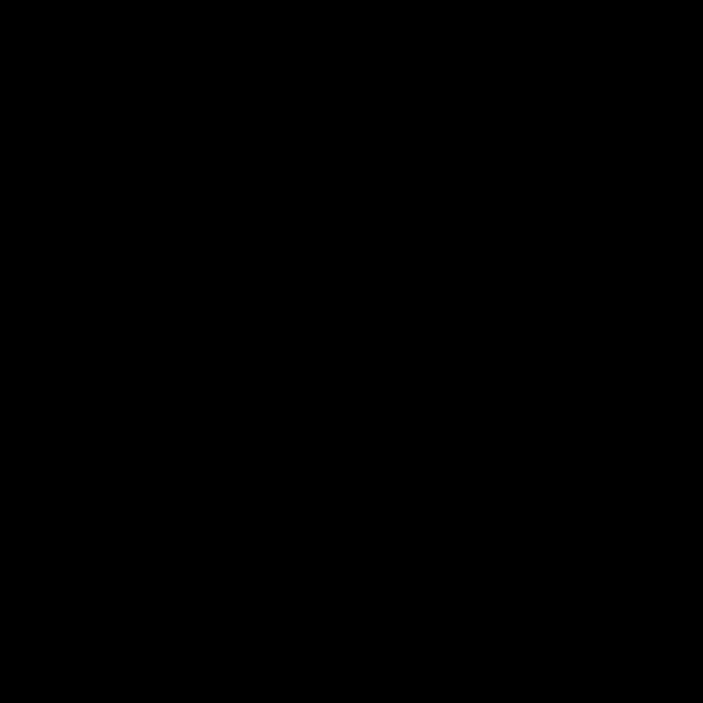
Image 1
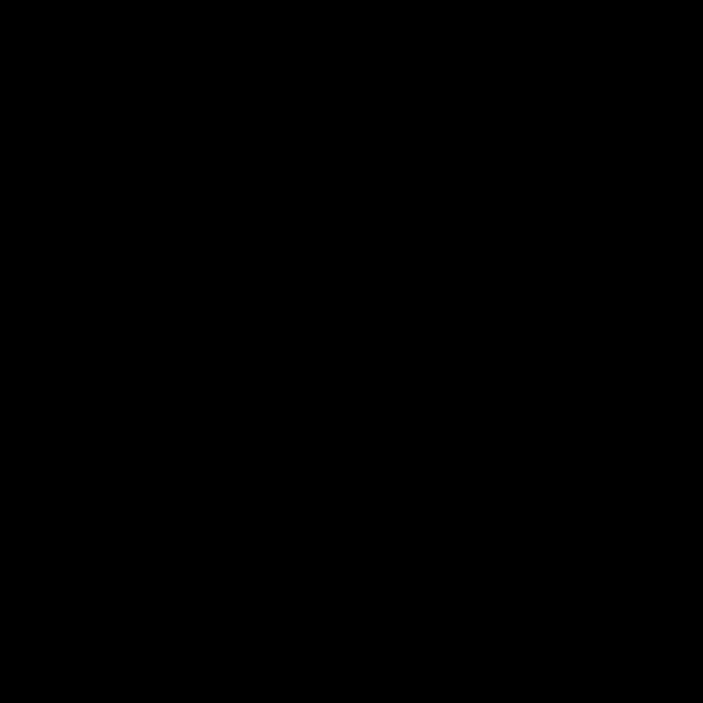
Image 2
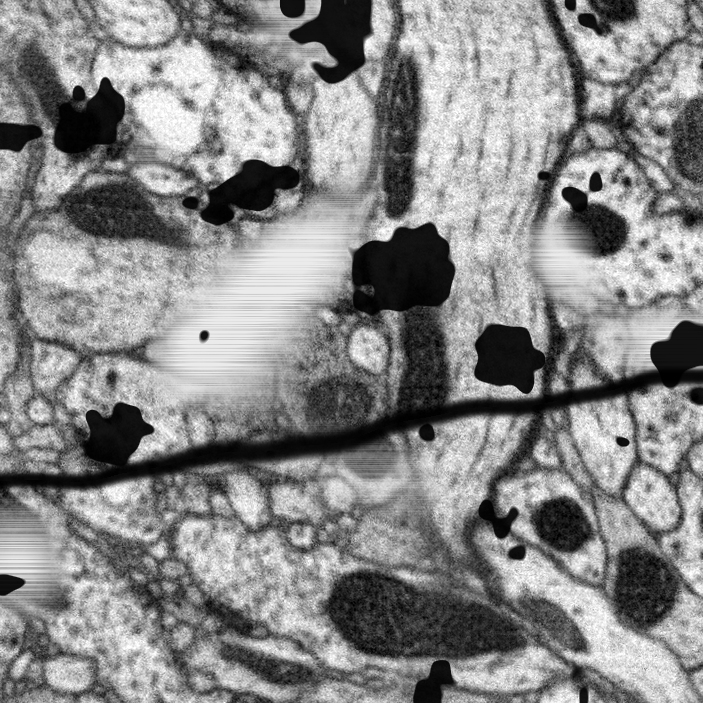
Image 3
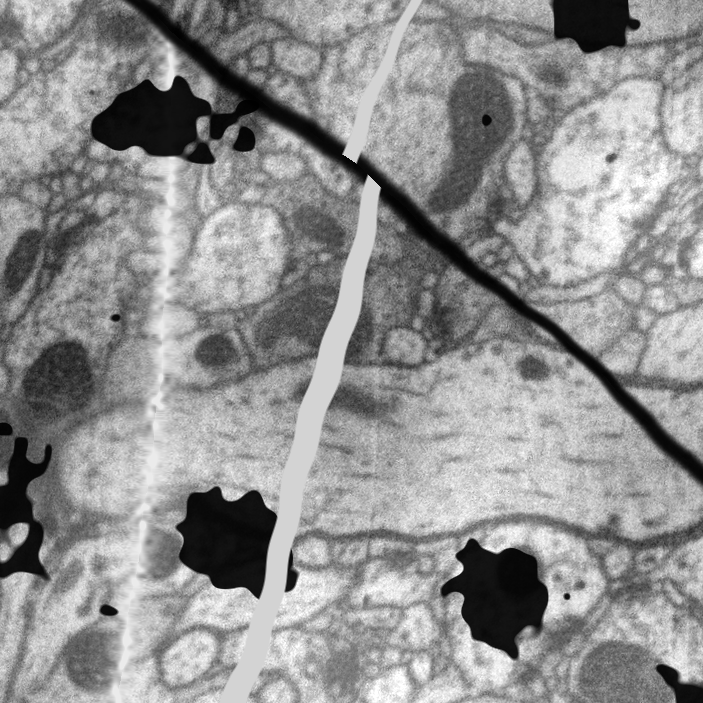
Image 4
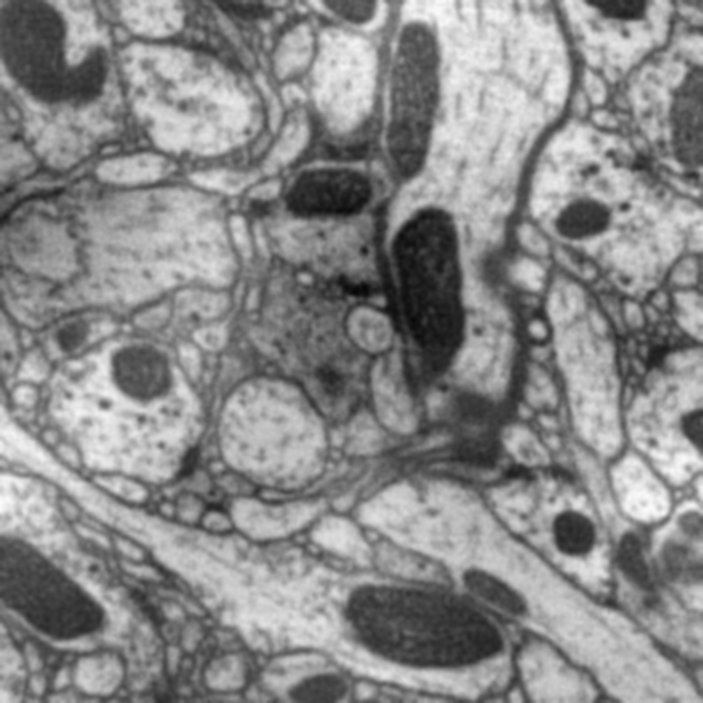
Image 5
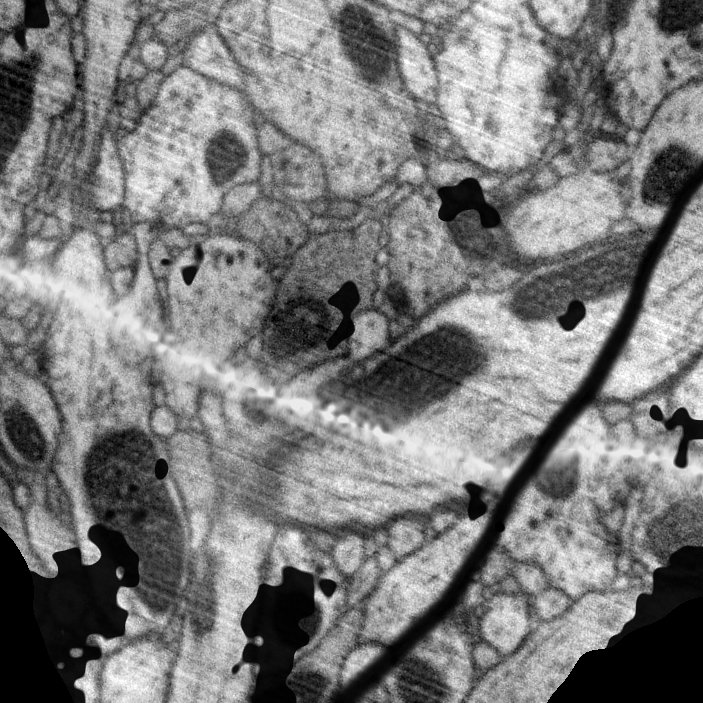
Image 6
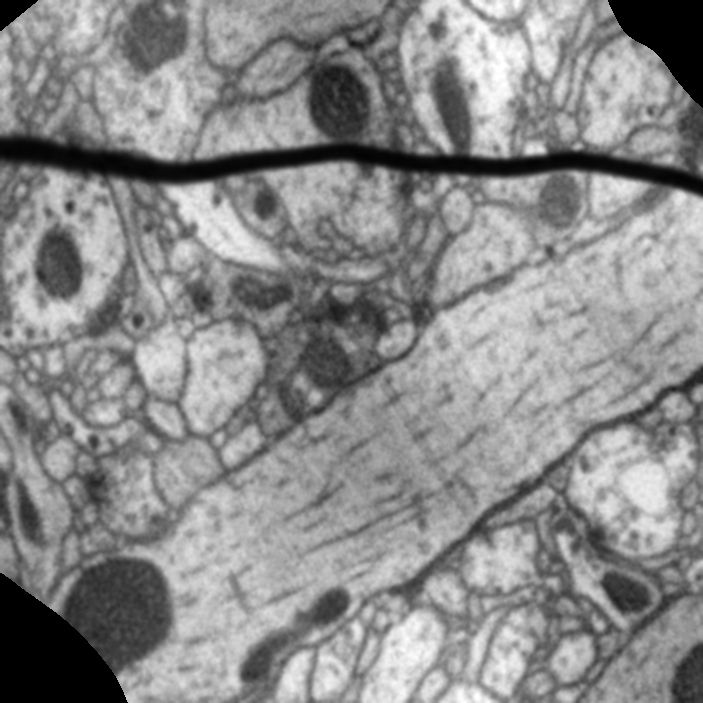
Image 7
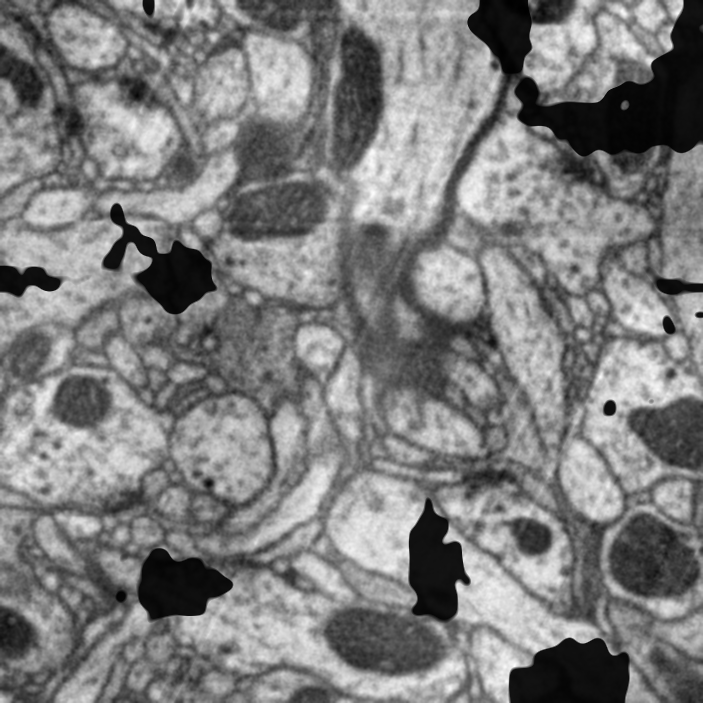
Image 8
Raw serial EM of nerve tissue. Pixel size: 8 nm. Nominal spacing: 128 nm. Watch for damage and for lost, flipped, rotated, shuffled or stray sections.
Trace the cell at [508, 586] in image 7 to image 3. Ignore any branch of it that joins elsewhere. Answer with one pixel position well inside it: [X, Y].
[606, 340]

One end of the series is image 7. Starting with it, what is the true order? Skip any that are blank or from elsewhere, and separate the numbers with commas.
7, 4, 3, 6, 5, 8

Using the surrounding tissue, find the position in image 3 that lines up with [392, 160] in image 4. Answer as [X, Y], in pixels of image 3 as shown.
[151, 299]

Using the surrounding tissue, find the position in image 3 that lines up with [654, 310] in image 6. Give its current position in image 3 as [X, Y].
[502, 48]

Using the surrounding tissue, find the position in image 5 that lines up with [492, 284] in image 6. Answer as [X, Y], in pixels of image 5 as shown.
[372, 197]

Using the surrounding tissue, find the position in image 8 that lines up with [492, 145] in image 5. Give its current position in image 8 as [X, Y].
[430, 158]

